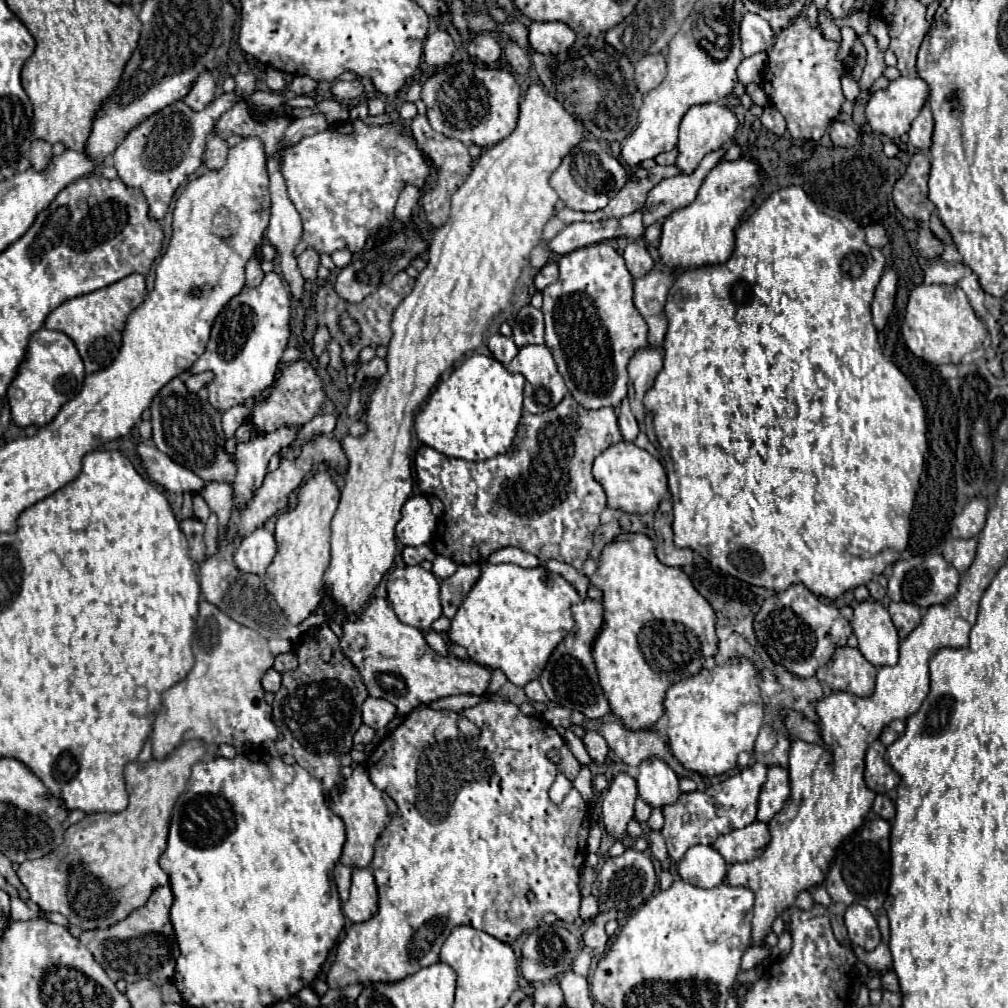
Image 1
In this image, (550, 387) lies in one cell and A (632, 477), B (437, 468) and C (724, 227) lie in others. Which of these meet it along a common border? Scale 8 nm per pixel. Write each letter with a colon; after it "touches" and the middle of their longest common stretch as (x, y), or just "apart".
A: apart
B: touches (548, 409)
C: apart

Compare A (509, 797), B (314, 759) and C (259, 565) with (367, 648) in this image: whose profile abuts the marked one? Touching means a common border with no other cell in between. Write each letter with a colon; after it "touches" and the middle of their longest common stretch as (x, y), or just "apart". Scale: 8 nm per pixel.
A: touches (415, 708)
B: touches (354, 666)
C: apart

